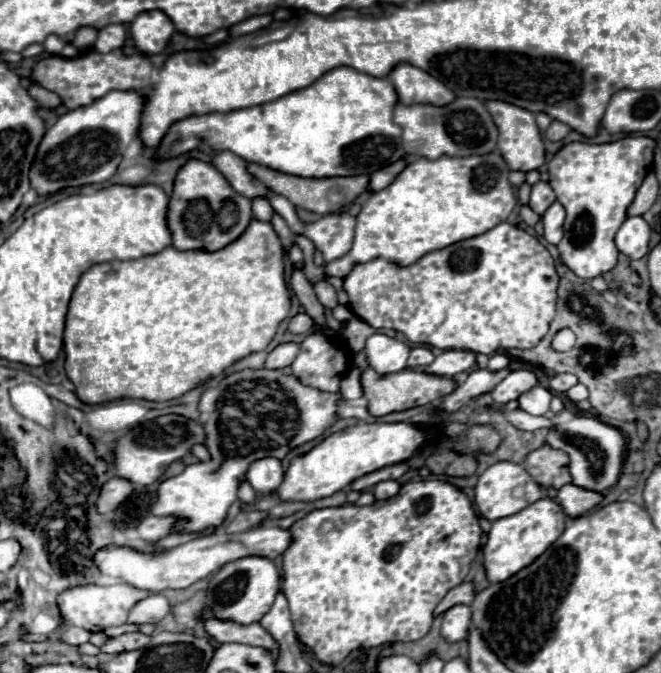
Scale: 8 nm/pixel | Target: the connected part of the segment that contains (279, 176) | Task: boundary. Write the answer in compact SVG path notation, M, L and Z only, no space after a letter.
M250 163L248 171L260 179L268 189L284 195L292 205L320 213L320 215L328 215L328 213L338 213L342 207L354 203L362 193L368 191L368 183L370 183L370 175L358 175L358 177L328 177L328 179L304 179L304 177L290 177L286 173L278 173L270 167L258 165L258 163Z

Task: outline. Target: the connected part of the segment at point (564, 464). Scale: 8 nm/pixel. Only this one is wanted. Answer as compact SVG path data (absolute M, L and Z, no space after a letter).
M544 443L542 447L526 455L524 467L540 487L560 489L562 485L572 483L568 461L570 459L566 457L566 453L562 453L560 449L550 449L550 445Z

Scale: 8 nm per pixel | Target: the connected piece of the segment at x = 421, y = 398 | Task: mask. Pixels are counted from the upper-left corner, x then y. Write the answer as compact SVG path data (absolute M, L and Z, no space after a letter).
M366 367L362 371L360 383L362 383L364 399L368 401L368 411L374 417L382 417L382 415L388 415L392 411L404 411L404 409L428 405L428 403L432 403L436 399L442 399L444 395L452 393L454 387L456 387L456 381L454 379L428 375L424 371L404 369L404 371L398 371L398 373L390 373L390 375L378 375L378 373L374 373L372 367Z

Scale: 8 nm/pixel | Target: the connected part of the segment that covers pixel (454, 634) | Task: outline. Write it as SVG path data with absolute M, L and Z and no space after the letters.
M456 605L442 615L440 633L448 643L458 643L458 641L468 639L470 629L472 629L472 623L470 623L470 607L468 605Z

